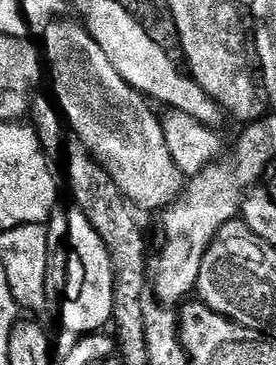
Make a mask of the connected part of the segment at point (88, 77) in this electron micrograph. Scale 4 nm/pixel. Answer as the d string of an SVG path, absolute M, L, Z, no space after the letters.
M57 19L49 26L43 36L43 51L47 61L53 64L57 75L57 91L61 99L60 112L68 128L77 132L77 137L86 145L94 158L104 166L121 192L150 211L161 209L164 205L172 206L182 196L187 185L186 174L176 165L164 135L162 118L153 114L153 109L146 95L129 85L115 67L103 47L90 35L84 24L76 25L73 21Z

